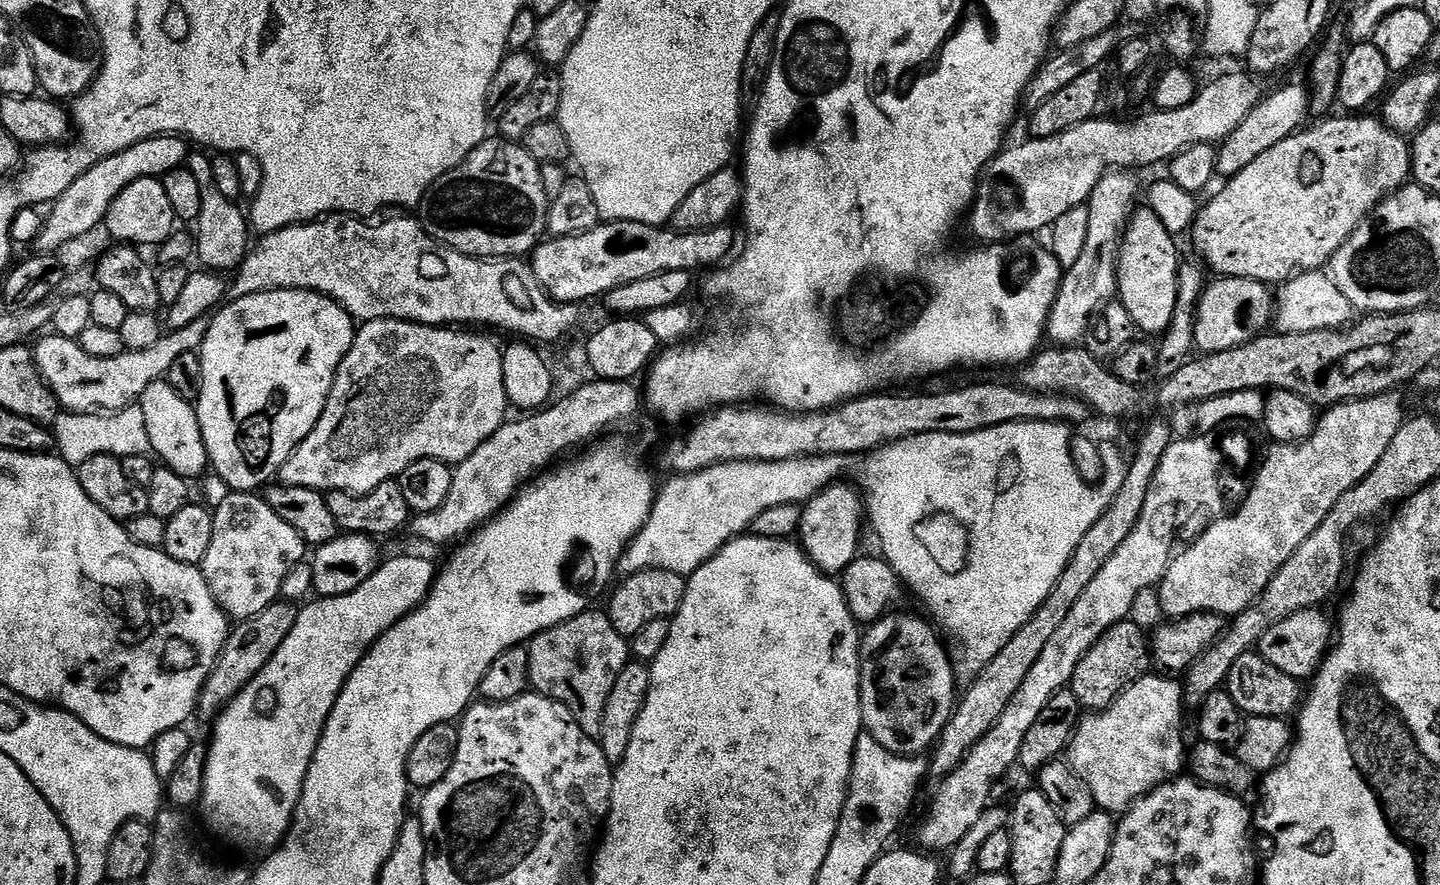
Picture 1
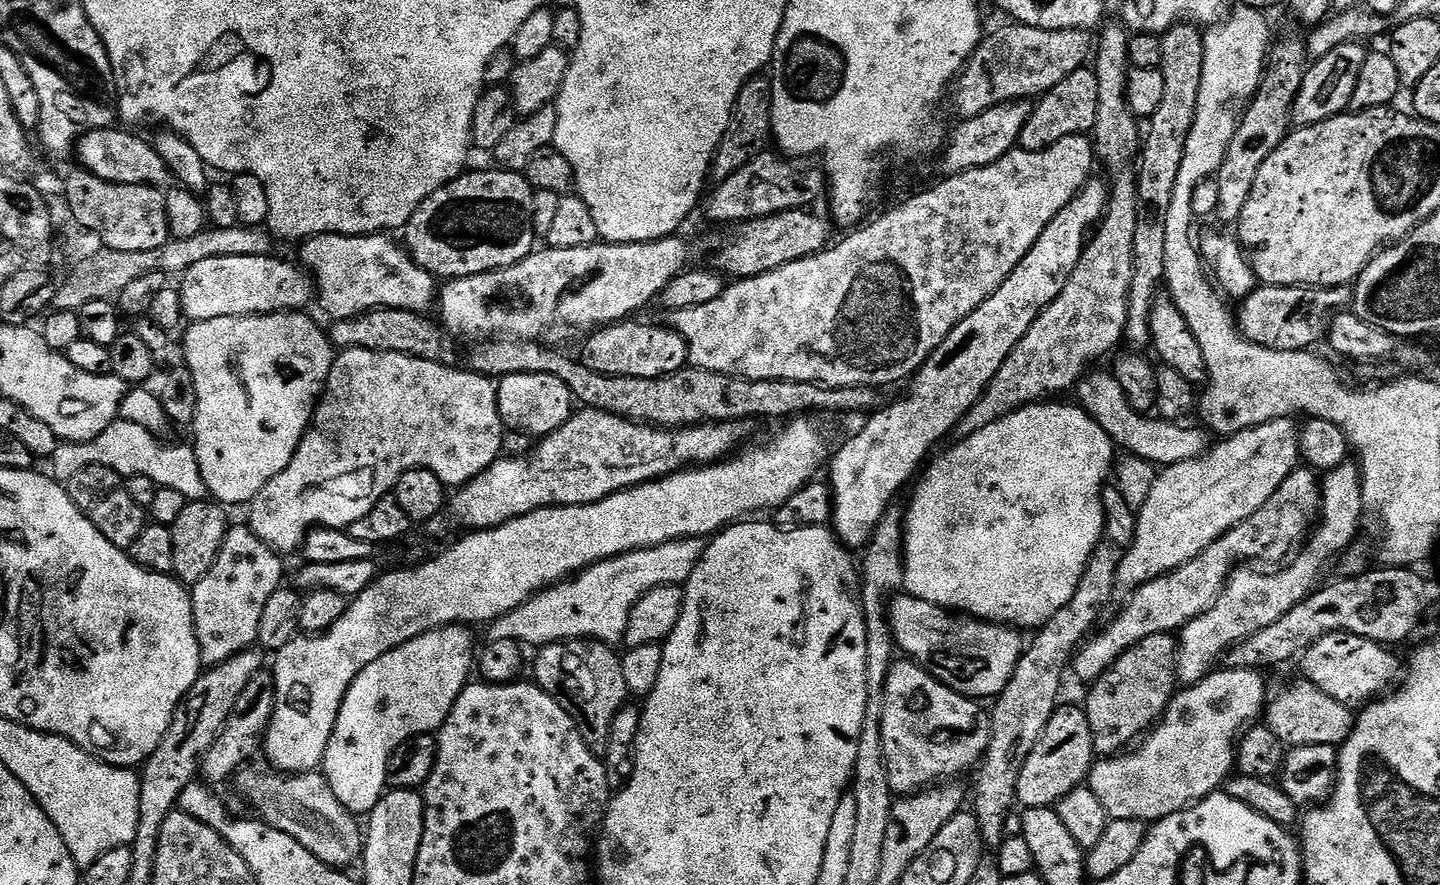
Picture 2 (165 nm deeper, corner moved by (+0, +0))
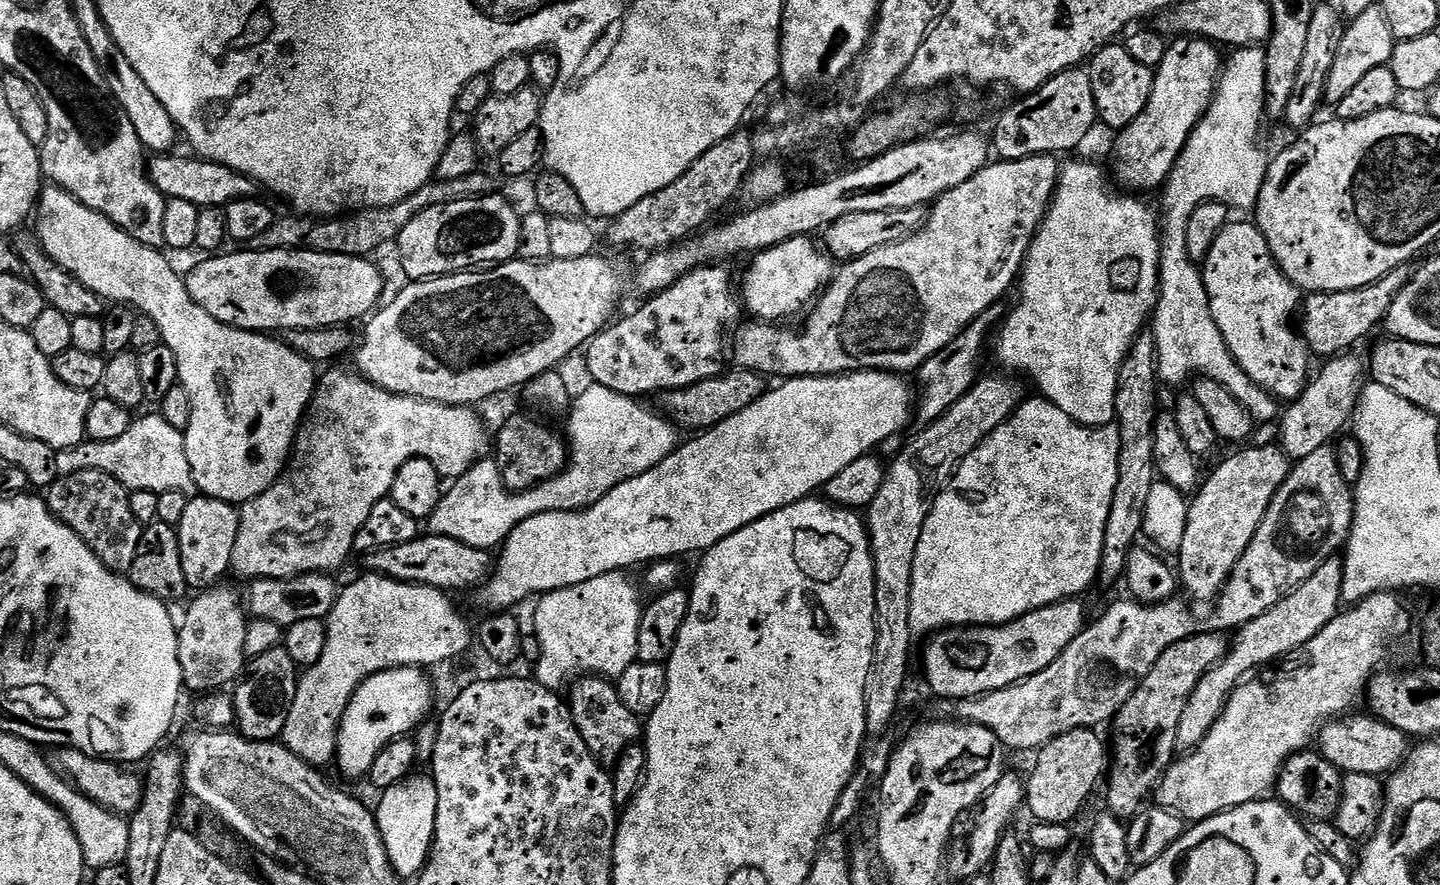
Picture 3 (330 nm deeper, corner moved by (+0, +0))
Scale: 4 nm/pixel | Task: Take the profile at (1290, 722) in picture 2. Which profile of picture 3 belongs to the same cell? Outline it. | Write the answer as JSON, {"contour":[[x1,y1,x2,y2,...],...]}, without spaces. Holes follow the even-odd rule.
{"contour":[[1345,714,1337,719,1329,720,1321,727,1318,733,1318,751,1324,755,1326,762,1330,762,1335,768,1344,774,1370,774,1381,778,1387,777,1403,761,1410,751,1409,737,1402,730,1390,726,1386,722,1376,719,1371,714,1364,716,1352,716]]}

